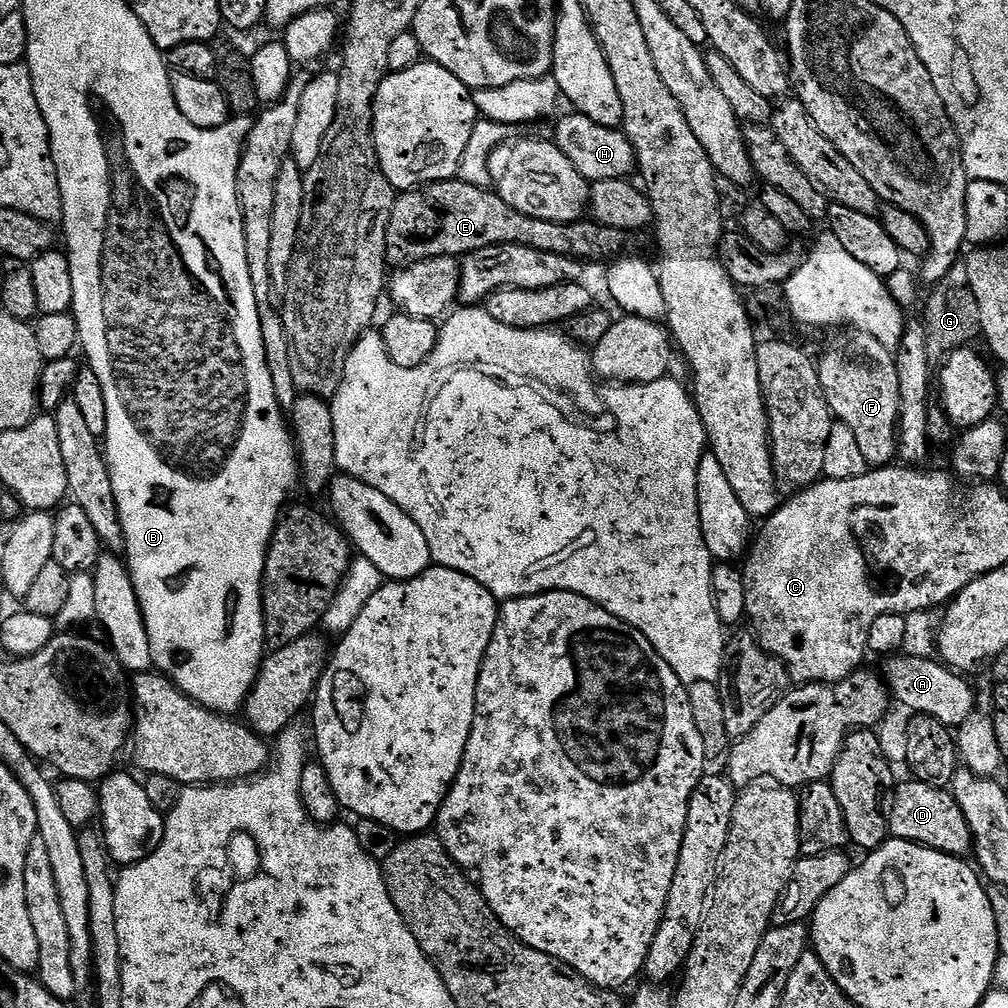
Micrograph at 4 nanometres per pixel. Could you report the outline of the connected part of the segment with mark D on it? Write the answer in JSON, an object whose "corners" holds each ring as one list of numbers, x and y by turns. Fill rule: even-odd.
{"corners":[[914,778,910,796,902,796,898,806,890,806,887,813,889,833,897,840,921,844,961,858,967,857,973,851,970,822,966,822,966,814,962,814,955,796,949,789,935,788]]}

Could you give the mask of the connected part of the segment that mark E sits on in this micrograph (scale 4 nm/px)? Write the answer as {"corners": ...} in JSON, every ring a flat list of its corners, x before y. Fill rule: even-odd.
{"corners":[[453,178,422,184,397,195,386,234,386,250,388,260,396,266,417,264,419,260,439,256,463,258,474,250,495,244,517,244,530,250,542,250,542,254,562,254,581,262,611,262,629,251,627,235,629,233,623,228,598,224,592,218,581,218,568,224,532,218,522,214,522,210,514,210,510,202,502,202,492,188,470,186]]}

